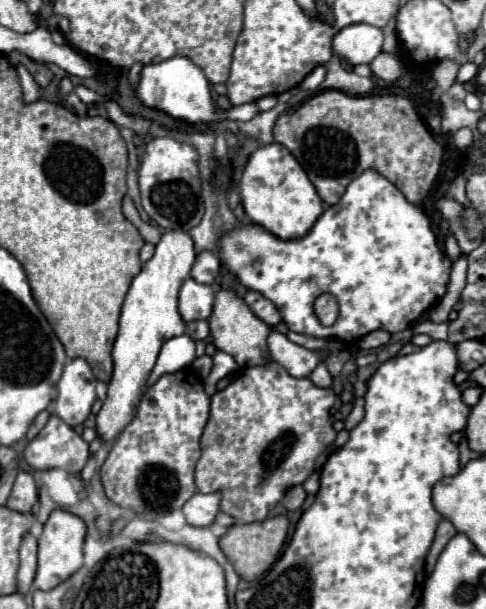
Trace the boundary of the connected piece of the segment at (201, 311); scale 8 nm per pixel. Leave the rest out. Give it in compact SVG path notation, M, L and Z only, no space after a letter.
M189 277L179 291L179 313L185 319L185 323L209 319L213 313L213 301L215 301L213 289Z

